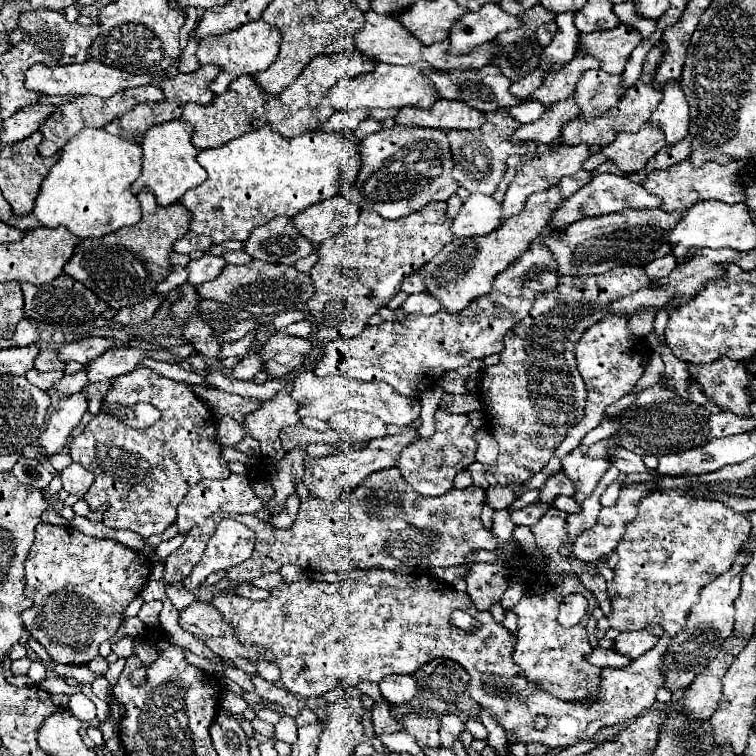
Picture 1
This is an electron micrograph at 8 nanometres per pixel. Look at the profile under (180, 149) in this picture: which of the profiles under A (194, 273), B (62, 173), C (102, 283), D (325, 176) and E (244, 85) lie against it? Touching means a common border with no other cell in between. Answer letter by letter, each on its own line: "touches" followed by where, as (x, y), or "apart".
A: apart
B: touches (141, 171)
C: touches (156, 198)
D: touches (202, 182)
E: touches (192, 134)

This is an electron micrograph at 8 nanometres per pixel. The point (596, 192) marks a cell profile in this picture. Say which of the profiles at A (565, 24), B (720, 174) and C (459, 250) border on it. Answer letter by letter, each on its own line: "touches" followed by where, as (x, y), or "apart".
A: apart
B: touches (654, 195)
C: touches (553, 213)

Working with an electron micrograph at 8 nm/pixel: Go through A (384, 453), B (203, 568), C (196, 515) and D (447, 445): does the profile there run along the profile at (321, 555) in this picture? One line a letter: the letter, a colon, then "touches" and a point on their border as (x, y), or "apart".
A: touches (350, 488)
B: touches (212, 536)
C: touches (210, 516)
D: touches (416, 490)

